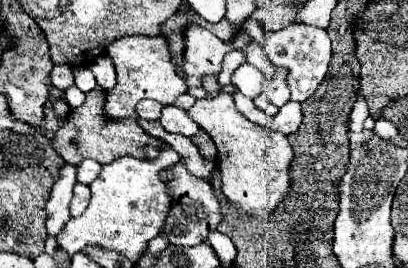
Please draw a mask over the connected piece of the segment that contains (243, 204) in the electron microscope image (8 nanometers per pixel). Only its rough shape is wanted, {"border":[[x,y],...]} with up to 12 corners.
{"border":[[233,95],[187,111],[217,145],[221,193],[265,217],[289,195],[293,149]]}

